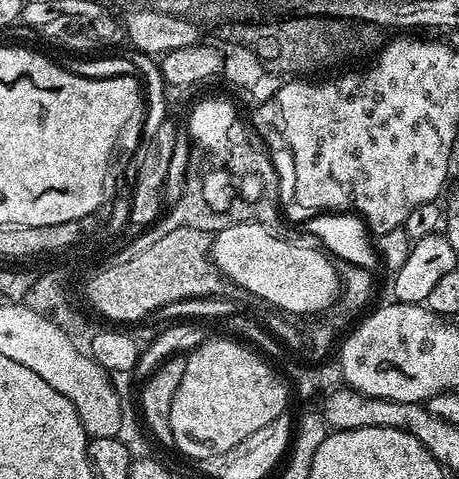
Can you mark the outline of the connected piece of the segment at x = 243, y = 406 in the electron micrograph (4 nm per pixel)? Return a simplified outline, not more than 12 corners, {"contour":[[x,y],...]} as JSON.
{"contour":[[207,339],[172,398],[173,447],[224,454],[287,411],[253,347]]}

